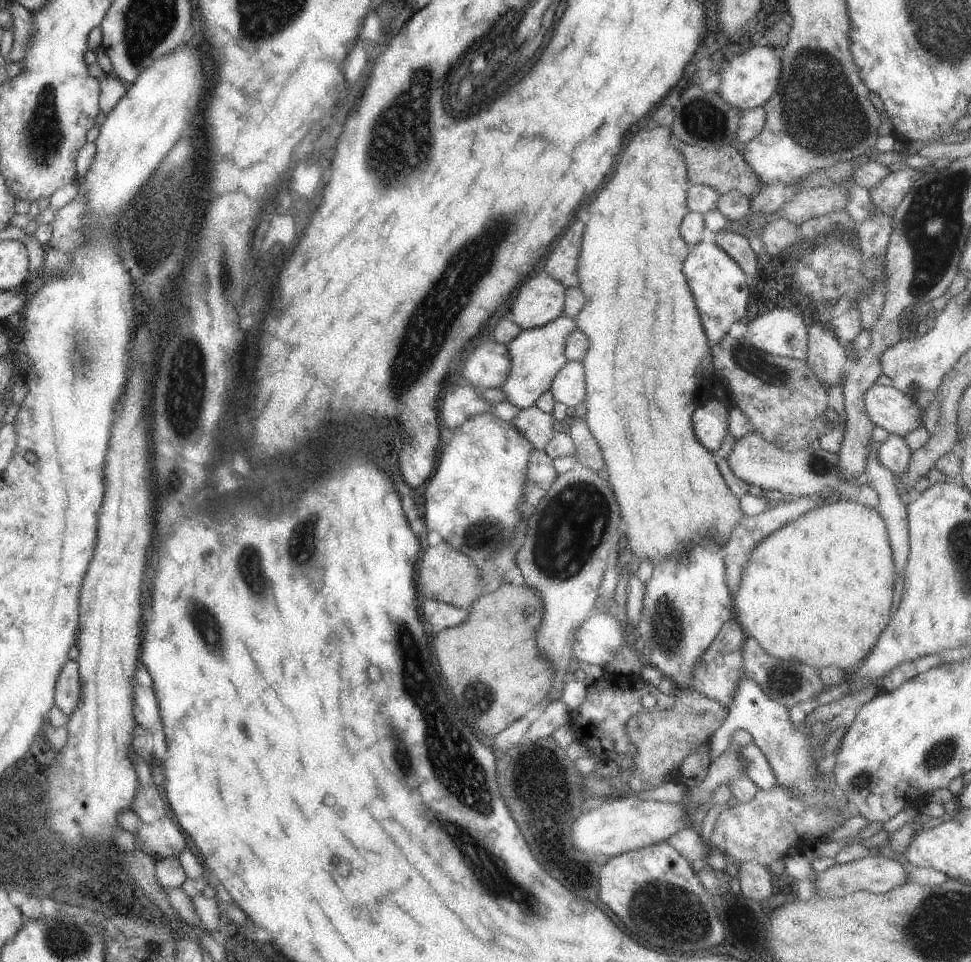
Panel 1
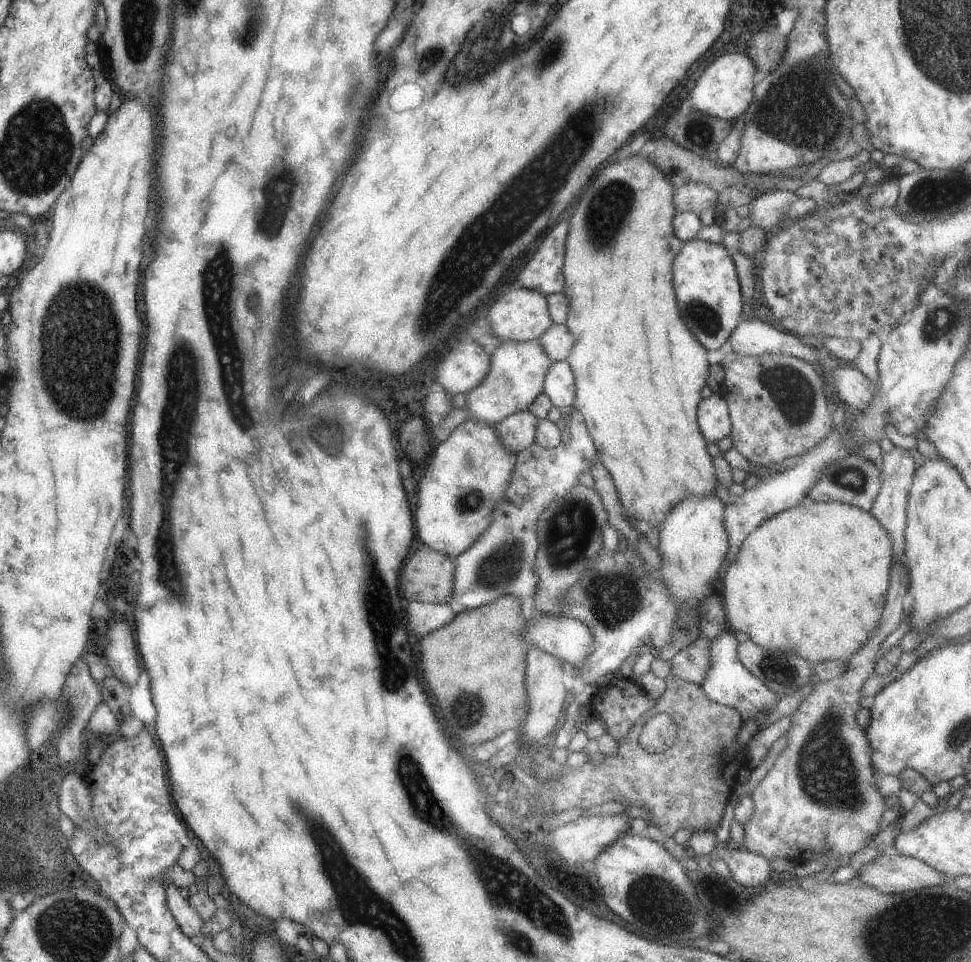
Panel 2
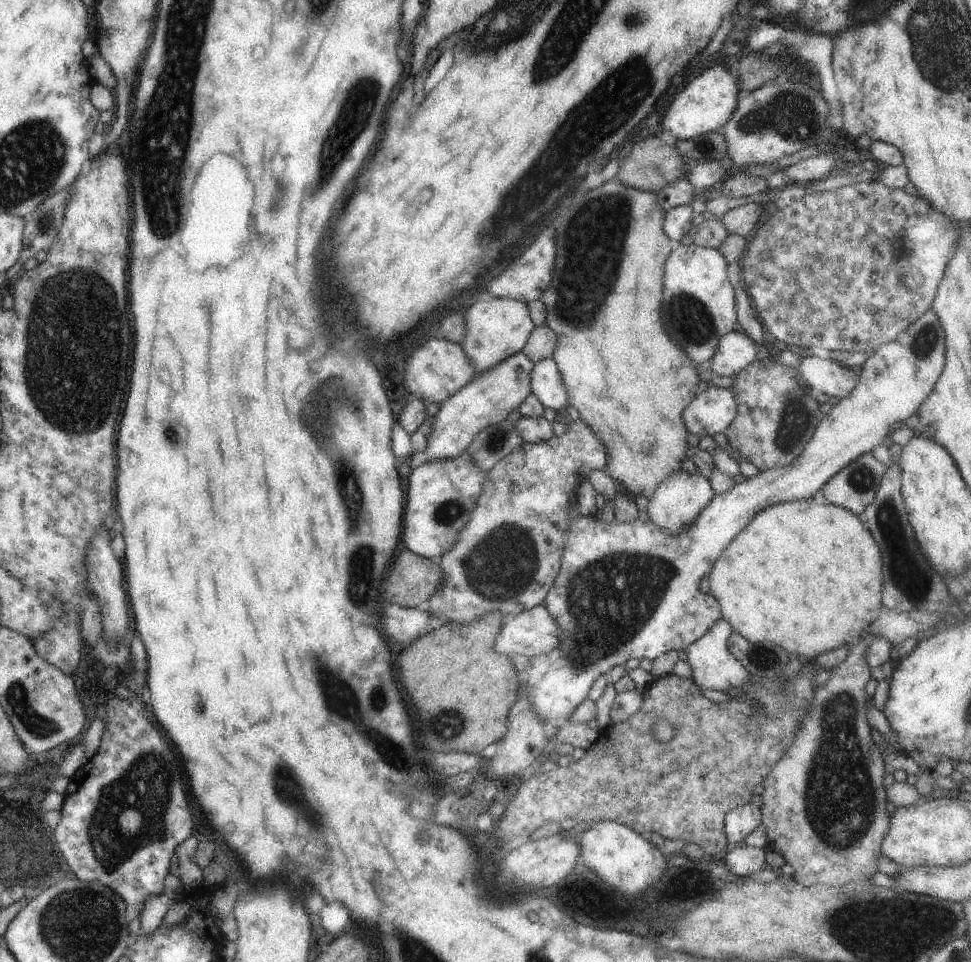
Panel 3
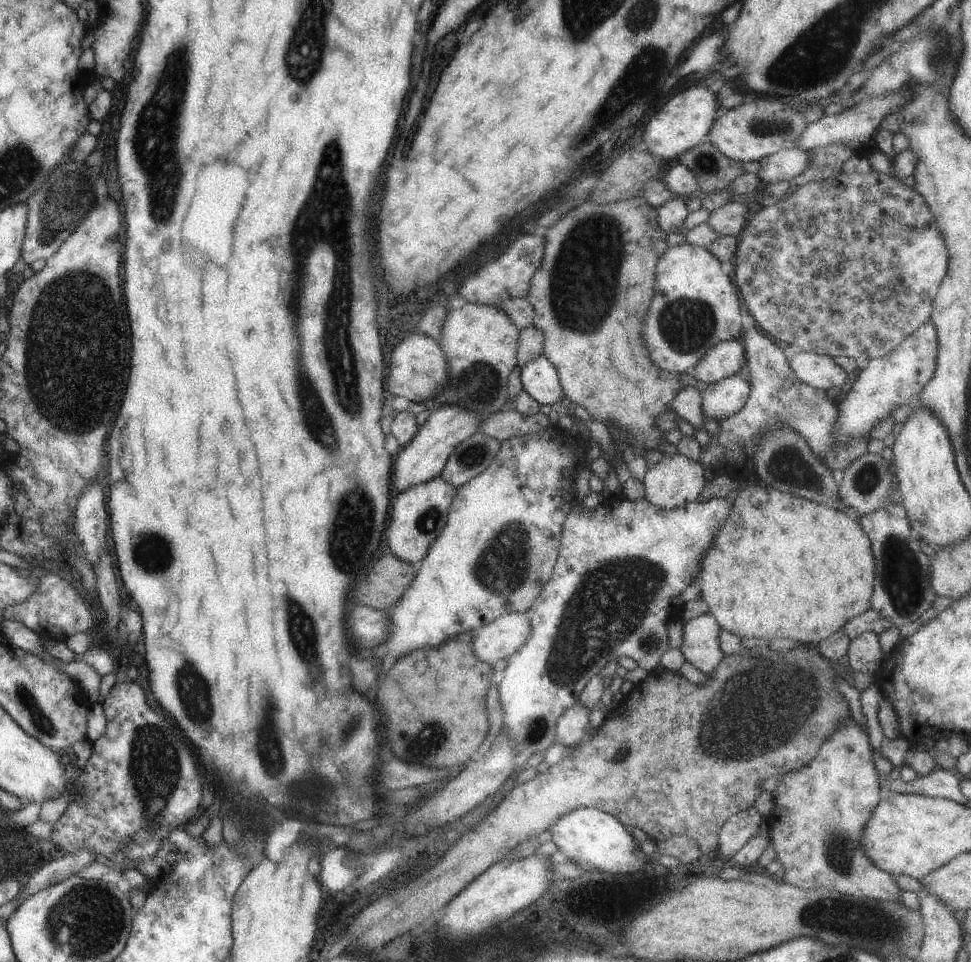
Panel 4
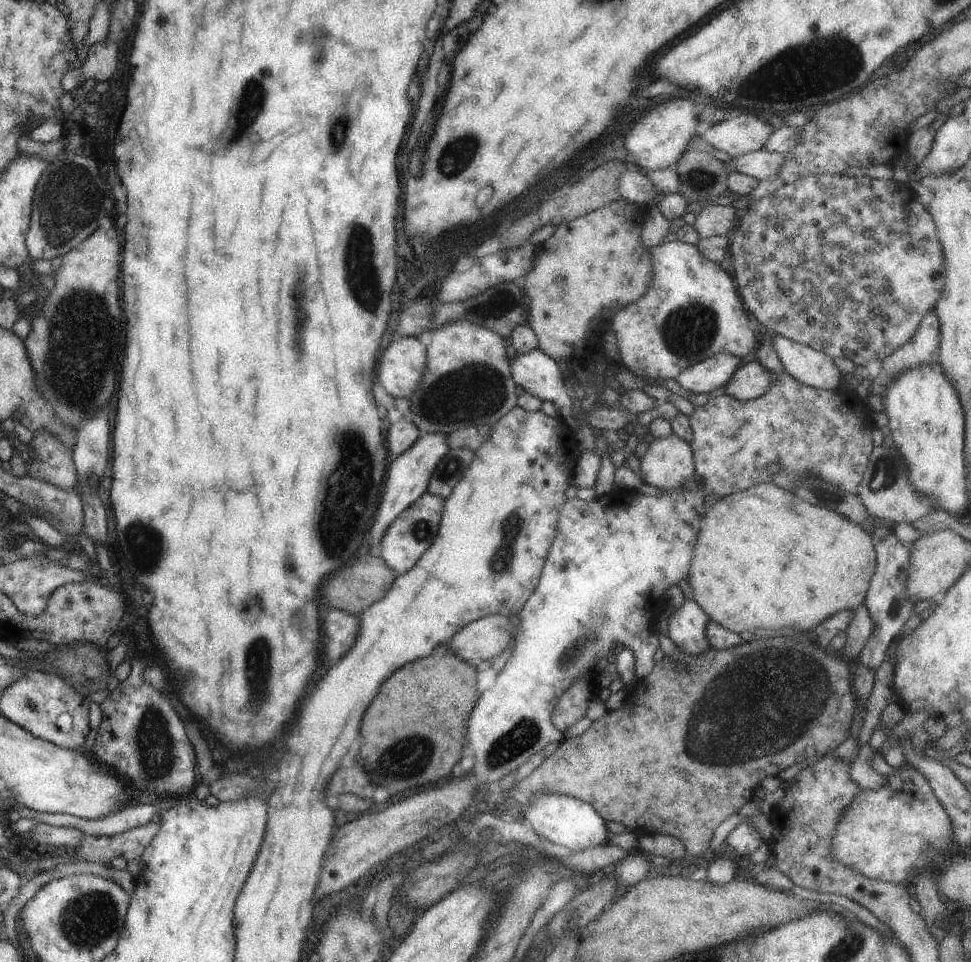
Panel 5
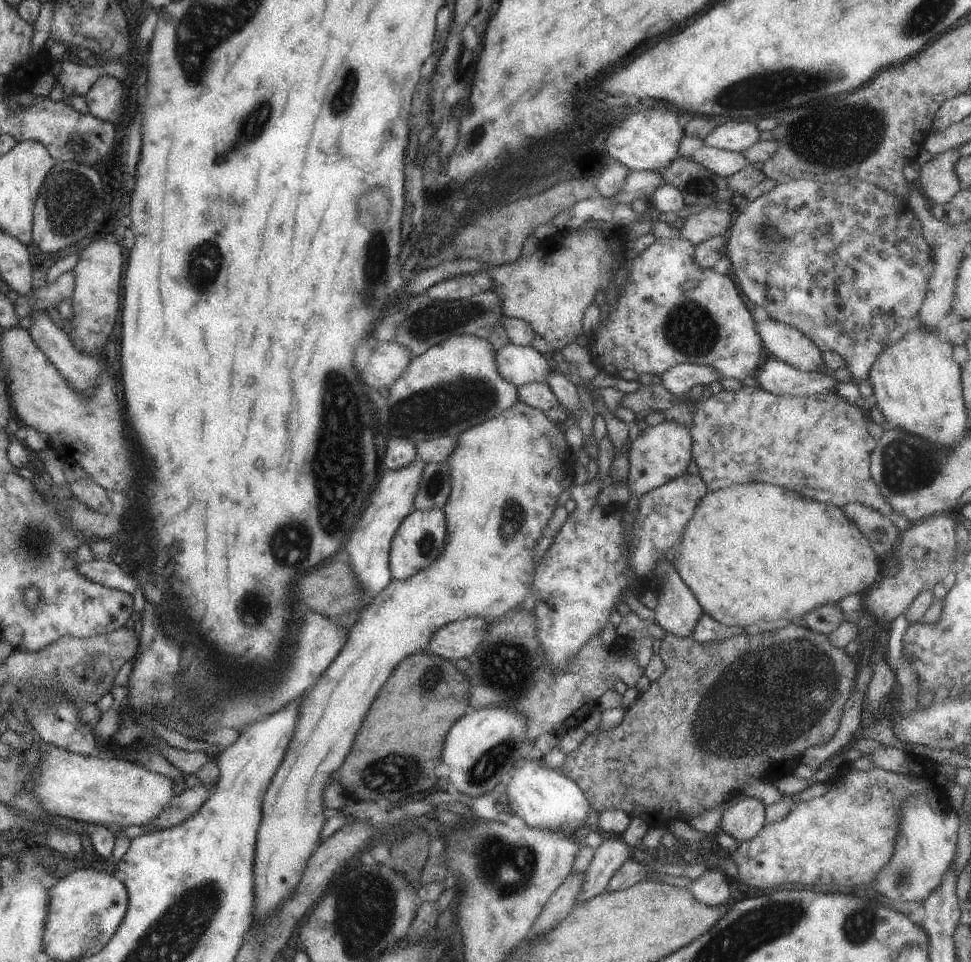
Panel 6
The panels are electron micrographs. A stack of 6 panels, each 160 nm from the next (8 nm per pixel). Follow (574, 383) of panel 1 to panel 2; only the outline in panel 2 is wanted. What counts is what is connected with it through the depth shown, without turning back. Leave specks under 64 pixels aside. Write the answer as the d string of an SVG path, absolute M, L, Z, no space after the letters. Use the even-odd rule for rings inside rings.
M553 361L545 373L542 391L557 409L569 406L574 401L574 376L569 365L563 361Z

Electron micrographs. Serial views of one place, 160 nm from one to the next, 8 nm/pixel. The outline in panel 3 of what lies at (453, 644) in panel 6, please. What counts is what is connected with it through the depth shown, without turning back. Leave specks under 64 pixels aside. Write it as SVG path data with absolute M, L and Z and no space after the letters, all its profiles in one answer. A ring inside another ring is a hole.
M539 603L529 610L521 611L507 622L503 622L493 641L494 651L506 654L509 658L516 654L532 657L539 653L548 653L558 645L561 633L554 618L543 608L543 605Z

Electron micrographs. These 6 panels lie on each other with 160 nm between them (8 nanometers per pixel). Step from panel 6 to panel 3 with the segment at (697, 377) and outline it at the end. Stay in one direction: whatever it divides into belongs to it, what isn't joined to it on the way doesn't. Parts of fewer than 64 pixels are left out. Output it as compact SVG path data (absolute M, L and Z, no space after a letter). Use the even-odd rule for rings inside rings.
M739 329L721 336L713 356L703 367L713 375L733 376L761 356L762 349Z

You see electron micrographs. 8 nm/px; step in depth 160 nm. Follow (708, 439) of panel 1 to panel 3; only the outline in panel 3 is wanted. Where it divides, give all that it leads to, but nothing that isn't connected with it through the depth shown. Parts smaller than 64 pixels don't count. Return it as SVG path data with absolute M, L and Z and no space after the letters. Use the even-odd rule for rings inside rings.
M702 387L681 413L688 432L699 437L719 434L731 424L736 413L730 388Z

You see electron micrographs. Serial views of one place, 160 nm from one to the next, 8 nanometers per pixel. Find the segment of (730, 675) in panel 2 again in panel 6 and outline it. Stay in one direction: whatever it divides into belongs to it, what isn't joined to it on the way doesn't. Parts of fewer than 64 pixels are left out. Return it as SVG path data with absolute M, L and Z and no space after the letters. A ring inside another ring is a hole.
M662 559L656 563L657 586L654 594L657 604L652 610L654 621L665 633L678 637L689 637L694 624L704 613L693 593L681 580L672 564ZM659 575L665 575L661 582Z

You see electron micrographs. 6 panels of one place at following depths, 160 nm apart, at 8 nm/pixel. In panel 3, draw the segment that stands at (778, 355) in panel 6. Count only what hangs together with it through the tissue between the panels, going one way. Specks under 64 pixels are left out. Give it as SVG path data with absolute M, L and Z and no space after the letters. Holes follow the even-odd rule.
M801 356L797 372L804 383L815 393L843 398L857 384L858 376L849 368L819 357Z

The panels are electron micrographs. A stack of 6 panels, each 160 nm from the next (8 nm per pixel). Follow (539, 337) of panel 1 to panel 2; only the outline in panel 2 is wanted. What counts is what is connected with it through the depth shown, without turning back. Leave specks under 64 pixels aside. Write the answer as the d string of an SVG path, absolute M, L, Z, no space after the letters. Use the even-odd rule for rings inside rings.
M537 339L503 341L494 348L490 356L487 376L467 393L467 402L463 408L467 408L469 412L466 419L495 425L511 413L528 410L542 391L545 373L553 361L545 354Z

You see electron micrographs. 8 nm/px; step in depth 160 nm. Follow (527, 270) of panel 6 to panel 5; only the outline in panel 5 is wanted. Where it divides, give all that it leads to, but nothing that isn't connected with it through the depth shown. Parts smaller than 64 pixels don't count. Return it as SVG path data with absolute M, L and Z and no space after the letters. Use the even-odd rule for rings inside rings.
M621 198L582 214L573 220L554 225L551 236L538 245L537 258L533 266L524 274L524 294L526 295L526 322L533 329L538 340L538 349L555 362L567 360L571 348L579 348L583 338L591 334L591 319L610 310L615 310L635 302L645 294L652 279L652 264L648 247L641 245L641 218L645 209Z

